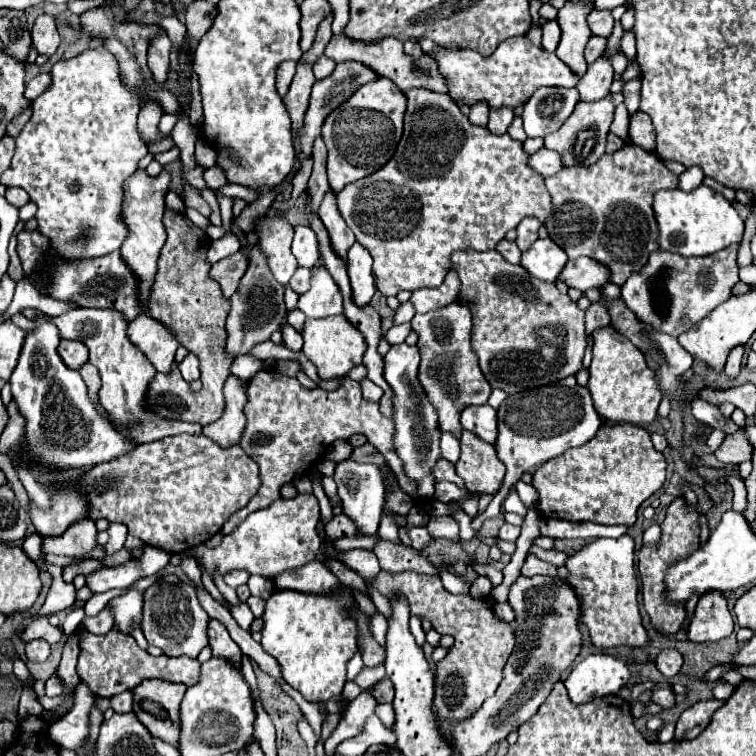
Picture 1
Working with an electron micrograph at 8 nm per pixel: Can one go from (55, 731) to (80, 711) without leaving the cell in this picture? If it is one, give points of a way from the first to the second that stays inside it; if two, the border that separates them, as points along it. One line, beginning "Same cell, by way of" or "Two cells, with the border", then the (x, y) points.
Same cell, by way of (79, 730)

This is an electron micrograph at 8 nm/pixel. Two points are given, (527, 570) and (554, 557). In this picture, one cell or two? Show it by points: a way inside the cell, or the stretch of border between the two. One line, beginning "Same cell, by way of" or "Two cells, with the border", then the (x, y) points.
Two cells, with the border (529, 553), (531, 555), (537, 556), (540, 560), (543, 560), (544, 562), (550, 564), (554, 564), (554, 566), (557, 567)

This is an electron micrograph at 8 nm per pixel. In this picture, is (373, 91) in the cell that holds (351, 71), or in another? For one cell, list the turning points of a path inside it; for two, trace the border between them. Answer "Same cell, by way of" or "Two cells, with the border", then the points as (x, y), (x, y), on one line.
Two cells, with the border (320, 136), (322, 124), (326, 116), (331, 114), (338, 106), (341, 106), (360, 86), (372, 80), (377, 80), (379, 77)

